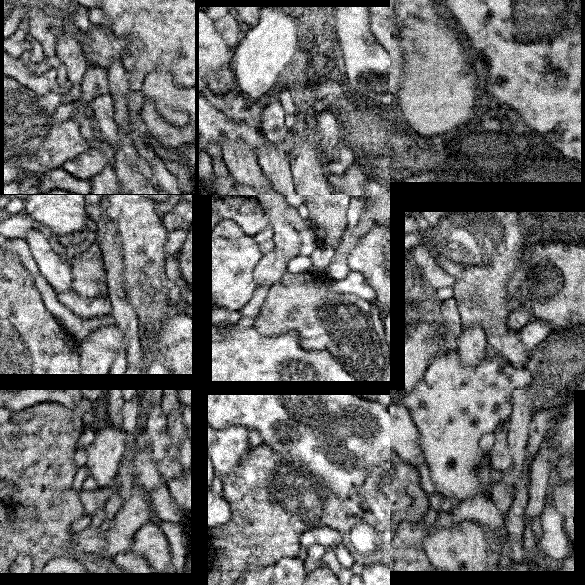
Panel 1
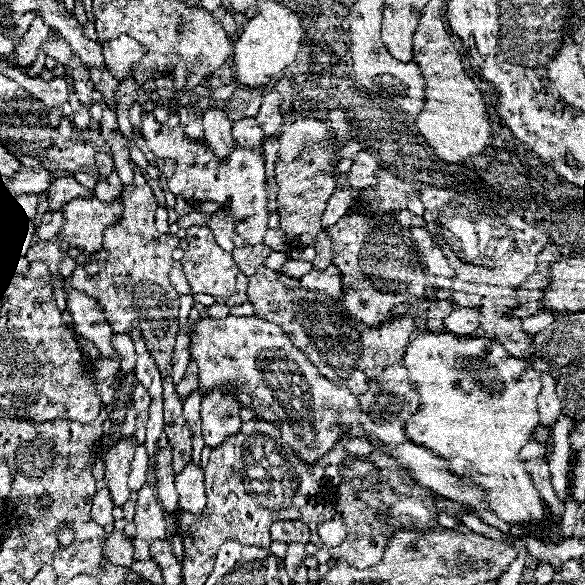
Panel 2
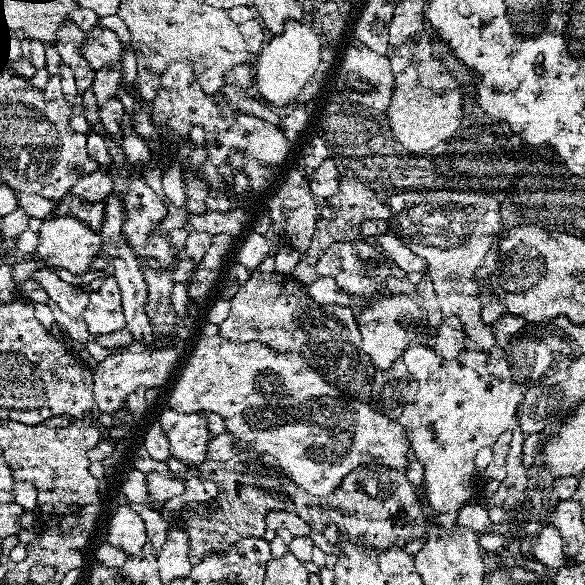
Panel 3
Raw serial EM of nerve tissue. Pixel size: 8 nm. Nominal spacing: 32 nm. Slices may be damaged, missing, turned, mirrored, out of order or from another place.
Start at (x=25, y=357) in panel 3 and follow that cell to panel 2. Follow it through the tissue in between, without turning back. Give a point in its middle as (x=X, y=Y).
(x=26, y=361)

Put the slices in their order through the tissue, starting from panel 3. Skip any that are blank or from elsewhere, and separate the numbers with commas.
3, 1, 2

